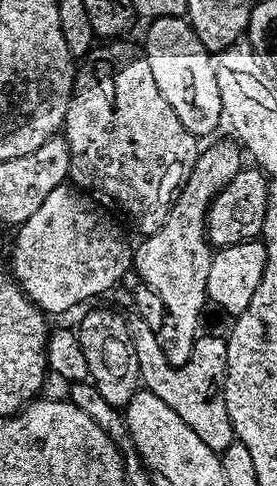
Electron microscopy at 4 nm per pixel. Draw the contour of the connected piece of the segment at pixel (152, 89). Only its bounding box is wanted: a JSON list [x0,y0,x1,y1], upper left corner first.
[61,39,201,235]

